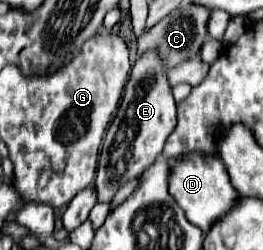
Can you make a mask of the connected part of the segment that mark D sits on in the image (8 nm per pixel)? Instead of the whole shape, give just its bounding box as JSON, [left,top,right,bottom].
[169,152,237,234]

